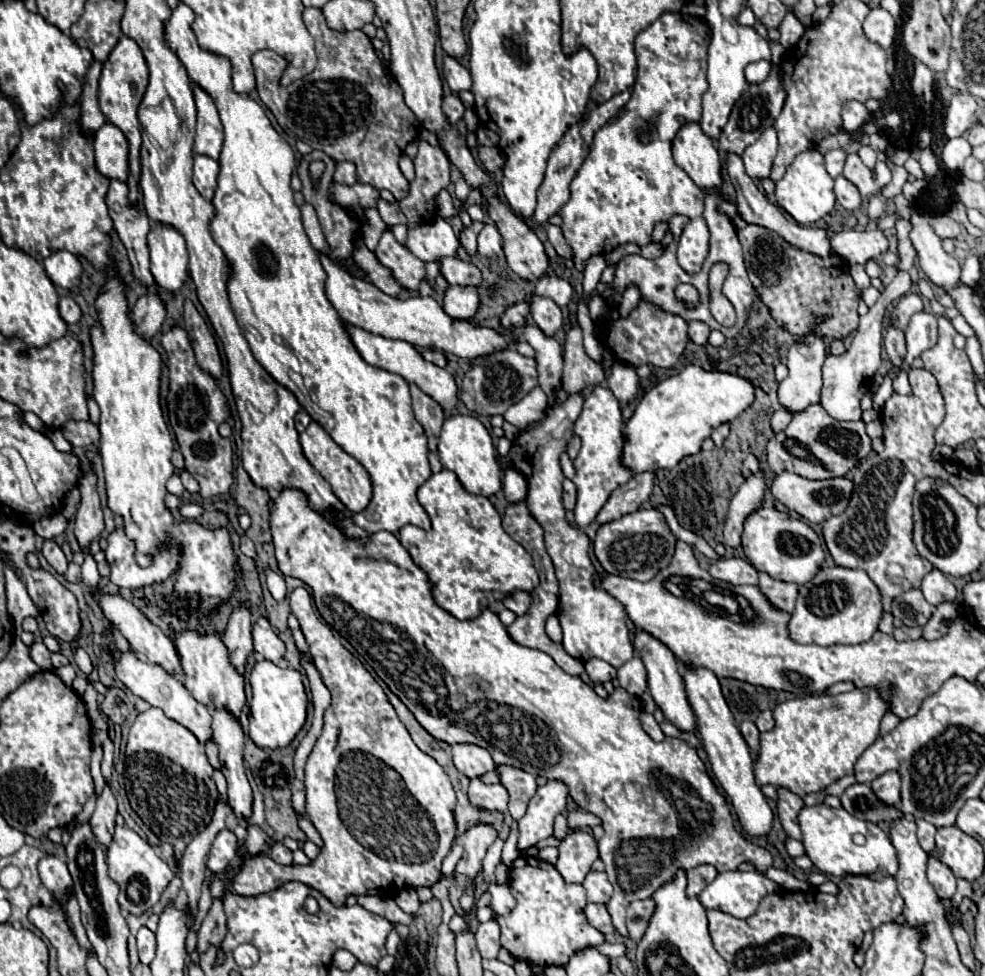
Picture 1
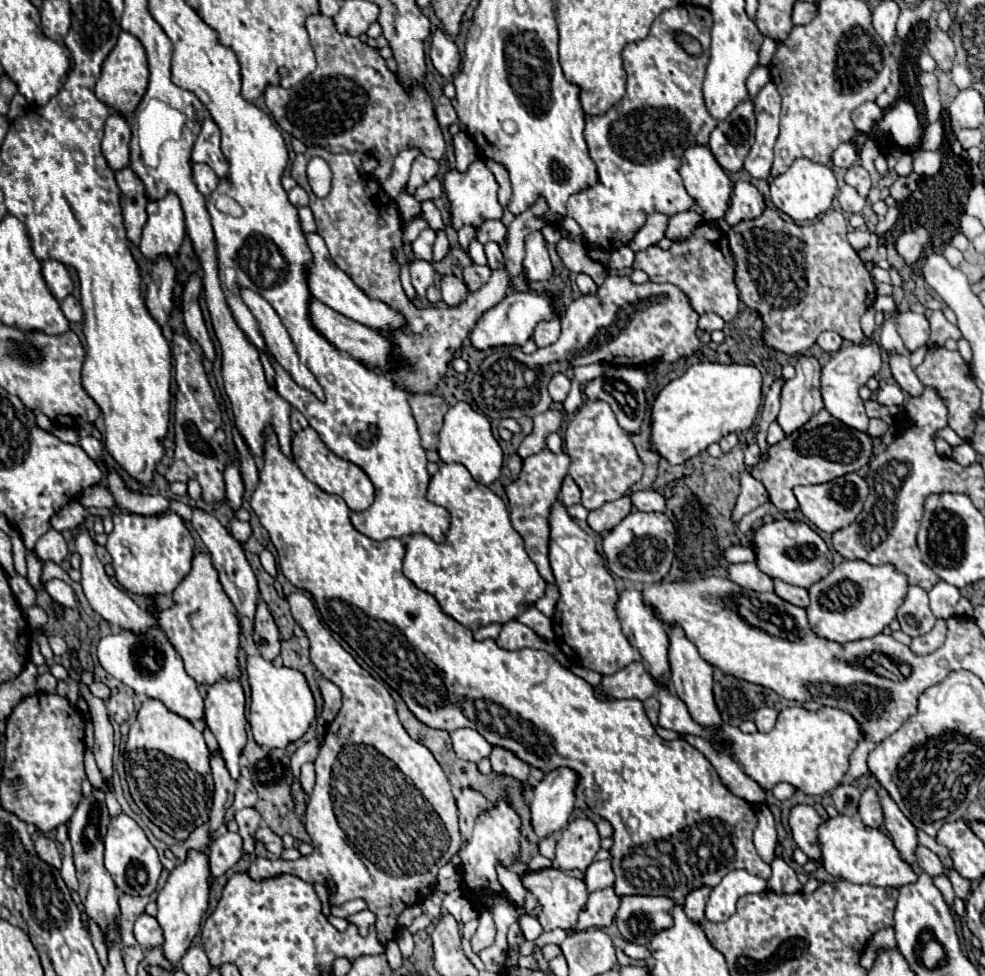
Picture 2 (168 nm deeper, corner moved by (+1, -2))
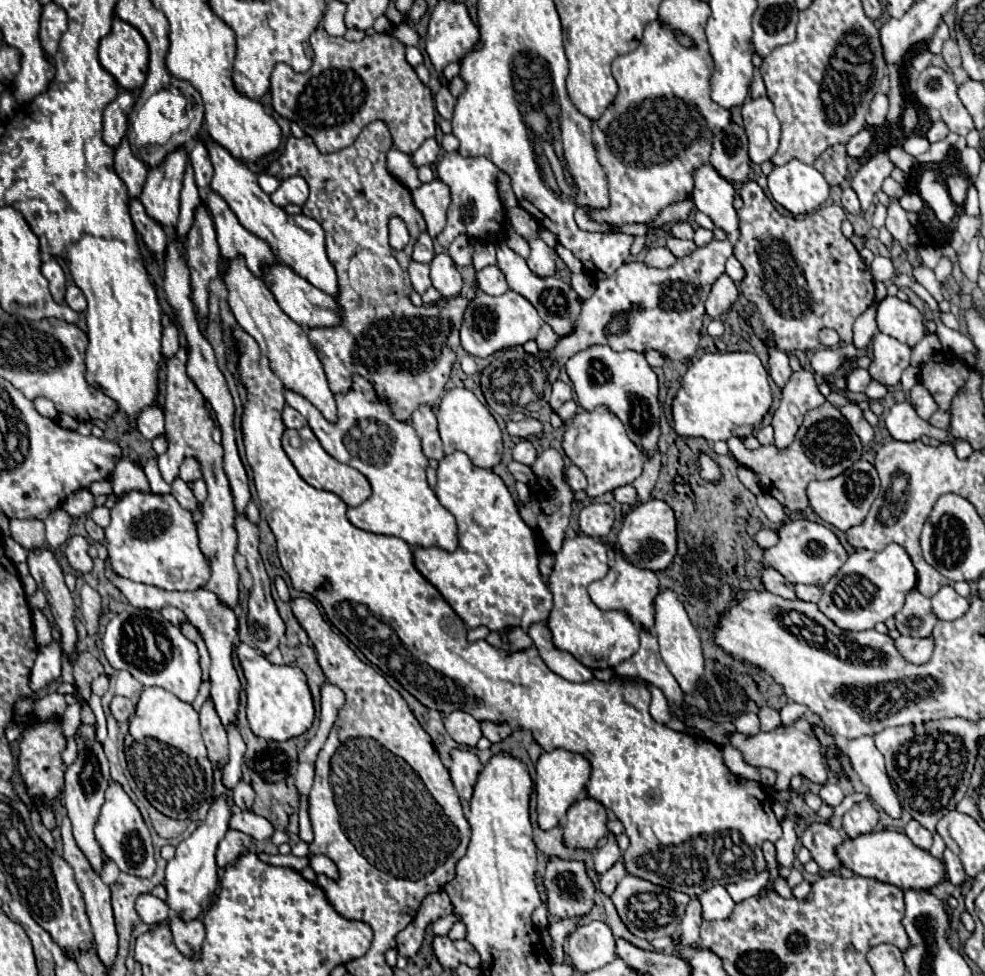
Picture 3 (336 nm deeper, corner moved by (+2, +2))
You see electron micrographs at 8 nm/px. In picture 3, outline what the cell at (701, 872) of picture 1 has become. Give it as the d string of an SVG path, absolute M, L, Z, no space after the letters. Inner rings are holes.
M692 897L684 919L680 923L680 939L686 945L700 945L700 925L702 925L702 905L698 897Z

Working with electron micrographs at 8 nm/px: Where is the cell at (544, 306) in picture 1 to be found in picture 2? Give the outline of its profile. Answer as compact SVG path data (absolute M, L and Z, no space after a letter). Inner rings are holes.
M553 317L551 321L545 321L545 323L537 325L537 329L533 333L533 339L535 339L537 347L547 347L547 345L551 345L559 339L559 331L561 331L559 319Z

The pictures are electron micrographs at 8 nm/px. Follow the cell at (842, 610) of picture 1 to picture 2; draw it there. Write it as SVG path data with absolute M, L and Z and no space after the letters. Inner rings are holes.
M861 559L843 561L825 579L817 581L817 585L811 585L807 589L809 597L811 597L811 603L807 607L809 623L813 625L813 631L817 635L829 637L831 641L837 641L837 643L849 643L849 641L873 637L873 635L881 633L897 617L897 609L903 605L907 589L909 589L907 575L899 573L889 563L885 563L885 565L869 565L869 563L861 561Z

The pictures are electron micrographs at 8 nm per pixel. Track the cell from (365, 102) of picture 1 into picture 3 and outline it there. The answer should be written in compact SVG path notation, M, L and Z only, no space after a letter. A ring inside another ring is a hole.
M318 27L312 33L310 43L314 49L314 65L310 71L296 73L290 67L284 67L284 63L278 63L270 75L270 95L274 111L280 117L298 123L298 127L314 139L322 153L334 153L352 145L358 133L372 121L384 121L388 125L392 133L392 147L402 153L414 153L426 139L436 137L436 109L432 93L404 59L404 45L398 39L388 33L376 33L374 37L364 37L360 43L354 43L344 37L332 37Z

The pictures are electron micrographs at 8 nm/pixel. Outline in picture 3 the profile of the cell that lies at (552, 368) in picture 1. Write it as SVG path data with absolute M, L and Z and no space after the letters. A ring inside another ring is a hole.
M556 381L554 385L552 385L552 397L550 397L550 407L556 411L564 401L568 401L568 399L572 399L574 397L574 393L572 393L572 387L568 385L568 383L564 383L564 381Z

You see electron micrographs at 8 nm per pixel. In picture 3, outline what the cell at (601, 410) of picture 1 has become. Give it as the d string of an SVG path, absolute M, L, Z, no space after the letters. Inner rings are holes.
M604 405L592 411L580 411L572 419L572 423L566 425L562 449L568 455L568 459L586 475L586 495L590 499L596 499L606 491L614 491L616 487L632 483L636 477L640 477L644 467L642 451L628 439L620 419Z

